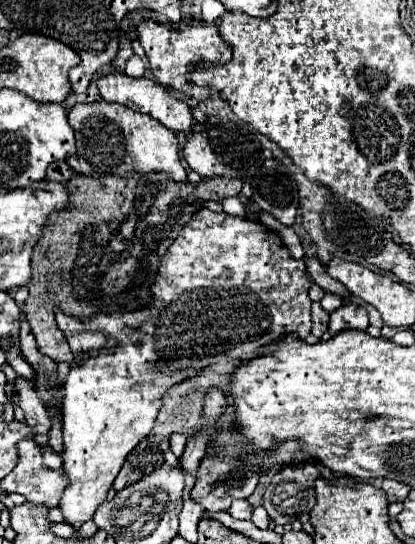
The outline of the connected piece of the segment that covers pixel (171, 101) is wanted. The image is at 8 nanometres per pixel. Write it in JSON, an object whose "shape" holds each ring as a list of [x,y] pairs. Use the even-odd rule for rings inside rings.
{"shape":[[[109,74],[109,76],[101,76],[97,80],[97,88],[99,88],[99,94],[105,102],[117,102],[117,104],[123,104],[135,112],[149,114],[151,118],[159,120],[165,128],[169,128],[173,132],[189,132],[195,126],[195,118],[191,114],[191,108],[187,104],[179,102],[177,98],[173,98],[161,84],[157,84],[149,78],[129,78],[125,74]]]}

